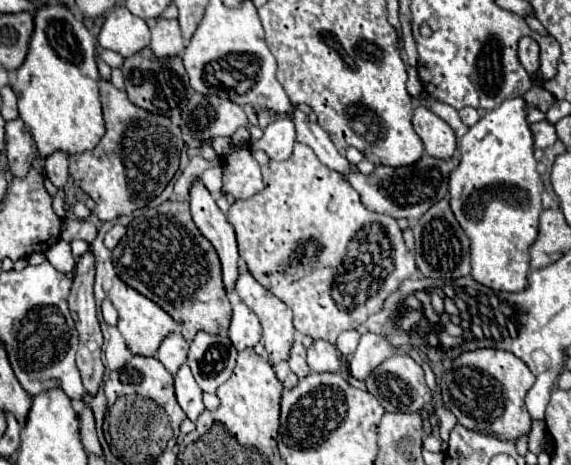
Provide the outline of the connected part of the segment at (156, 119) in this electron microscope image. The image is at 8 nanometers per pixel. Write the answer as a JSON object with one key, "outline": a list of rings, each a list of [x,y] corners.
{"outline":[[[99,79],[99,91],[105,135],[95,149],[69,155],[69,173],[75,185],[97,203],[93,213],[101,221],[113,221],[145,207],[167,187],[179,169],[179,147],[183,147],[183,141],[181,129],[169,117],[137,107],[125,91],[115,89],[109,81]]]}

